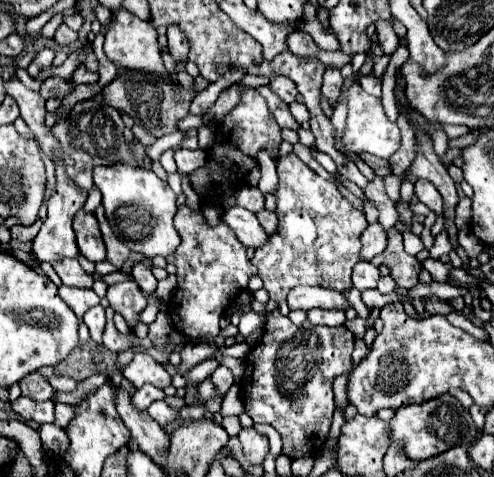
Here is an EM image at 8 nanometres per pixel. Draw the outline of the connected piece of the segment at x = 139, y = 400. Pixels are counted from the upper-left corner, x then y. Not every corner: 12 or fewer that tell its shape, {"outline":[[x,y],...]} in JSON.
{"outline":[[144,384],[132,394],[132,404],[146,410],[154,400],[164,400],[164,392]]}

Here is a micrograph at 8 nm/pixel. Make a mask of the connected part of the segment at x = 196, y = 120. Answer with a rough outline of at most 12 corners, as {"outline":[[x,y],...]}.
{"outline":[[188,114],[178,122],[179,130],[198,129],[203,117]]}

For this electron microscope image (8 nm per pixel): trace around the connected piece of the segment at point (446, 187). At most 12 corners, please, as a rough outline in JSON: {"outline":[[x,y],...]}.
{"outline":[[416,134],[420,148],[410,172],[432,182],[444,198],[444,218],[454,242],[456,186],[432,140]]}

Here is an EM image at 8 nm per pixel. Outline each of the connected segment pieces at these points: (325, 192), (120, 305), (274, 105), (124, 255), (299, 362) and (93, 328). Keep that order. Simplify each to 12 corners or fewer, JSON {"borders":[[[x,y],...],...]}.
{"borders":[[[294,152],[278,158],[278,228],[252,256],[276,302],[346,292],[364,214]],[[136,282],[108,286],[106,294],[114,312],[128,326],[138,324],[146,308],[146,294]],[[268,86],[256,92],[266,98],[272,116],[282,128],[298,130],[288,104],[284,104]],[[98,206],[102,238],[108,250],[108,262],[122,270],[130,258],[130,250],[116,238],[104,216],[104,208]],[[278,310],[240,382],[282,454],[318,456],[346,326],[292,324]],[[101,305],[90,308],[83,322],[91,339],[102,347],[106,326],[105,309]]]}

